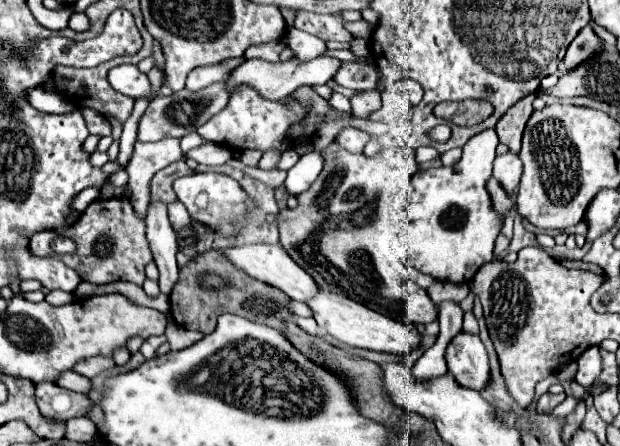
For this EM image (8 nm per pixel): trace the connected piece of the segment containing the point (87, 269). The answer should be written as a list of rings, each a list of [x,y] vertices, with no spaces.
[[[128,196],[94,200],[80,214],[80,218],[68,228],[68,236],[76,240],[78,244],[78,250],[72,256],[60,256],[50,248],[50,240],[54,238],[54,232],[50,230],[34,234],[30,240],[30,250],[32,254],[38,254],[38,256],[60,258],[66,266],[74,268],[82,280],[92,282],[92,284],[108,284],[114,280],[126,280],[126,282],[142,286],[142,282],[146,280],[144,266],[152,262],[152,250],[146,238],[146,220],[138,216]]]

